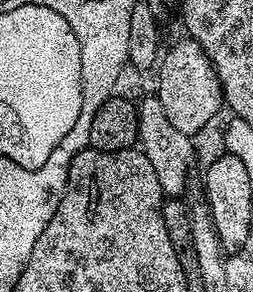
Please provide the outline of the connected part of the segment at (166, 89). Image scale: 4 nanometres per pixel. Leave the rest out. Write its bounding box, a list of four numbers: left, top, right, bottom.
[156,37,223,137]

